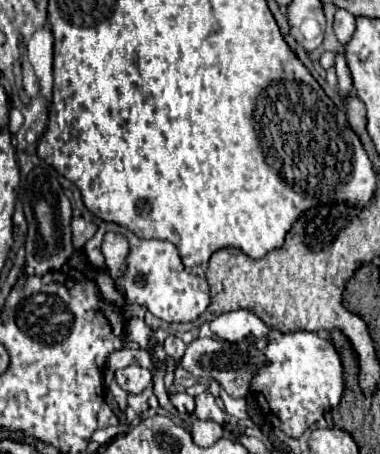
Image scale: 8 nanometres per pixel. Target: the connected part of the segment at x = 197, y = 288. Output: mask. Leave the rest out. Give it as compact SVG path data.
M130 232L130 256L128 270L122 278L120 288L132 304L150 310L154 316L168 322L194 322L206 312L210 304L208 284L204 278L188 272L182 258L172 242L166 240L144 240Z

